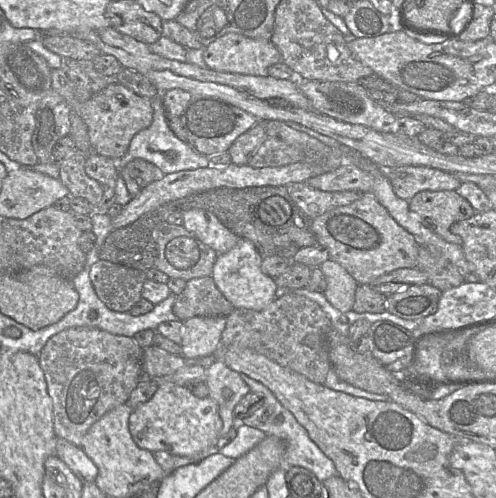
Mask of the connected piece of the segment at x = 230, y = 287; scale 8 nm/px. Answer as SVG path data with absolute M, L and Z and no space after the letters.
M239 239L237 245L230 251L218 254L211 278L235 309L261 311L277 297L275 279L261 271L262 259L254 244L245 239Z

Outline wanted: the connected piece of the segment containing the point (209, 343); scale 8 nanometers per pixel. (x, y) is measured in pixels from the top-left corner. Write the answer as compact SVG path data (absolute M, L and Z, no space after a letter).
M193 317L184 321L181 355L188 360L200 360L215 355L221 346L226 318Z

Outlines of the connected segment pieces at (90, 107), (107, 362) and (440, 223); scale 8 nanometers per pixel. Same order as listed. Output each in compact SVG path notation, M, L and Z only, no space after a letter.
M63 68L51 71L52 90L63 97L70 111L77 113L85 122L93 152L120 160L127 152L132 138L149 127L153 120L151 100L137 95L132 90L113 80L105 89L81 102L74 93L74 86Z
M76 327L53 335L41 350L38 359L53 402L54 431L58 438L81 446L90 427L105 413L126 403L137 387L143 349L133 337L114 335L94 327Z
M421 191L408 203L410 210L427 228L440 235L447 242L460 245L462 245L463 240L451 232L451 226L456 222L470 219L477 213L472 205L456 191Z

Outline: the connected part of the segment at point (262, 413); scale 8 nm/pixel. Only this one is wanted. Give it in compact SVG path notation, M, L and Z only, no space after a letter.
M240 373L243 381L249 386L250 392L258 395L264 401L263 405L253 414L244 419L234 420L234 428L238 430L246 425L263 431L268 436L274 436L285 444L284 465L286 467L300 466L311 471L320 482L337 475L334 462L323 453L323 451L310 438L307 430L297 421L295 416L286 409L275 397L275 395L262 383Z

